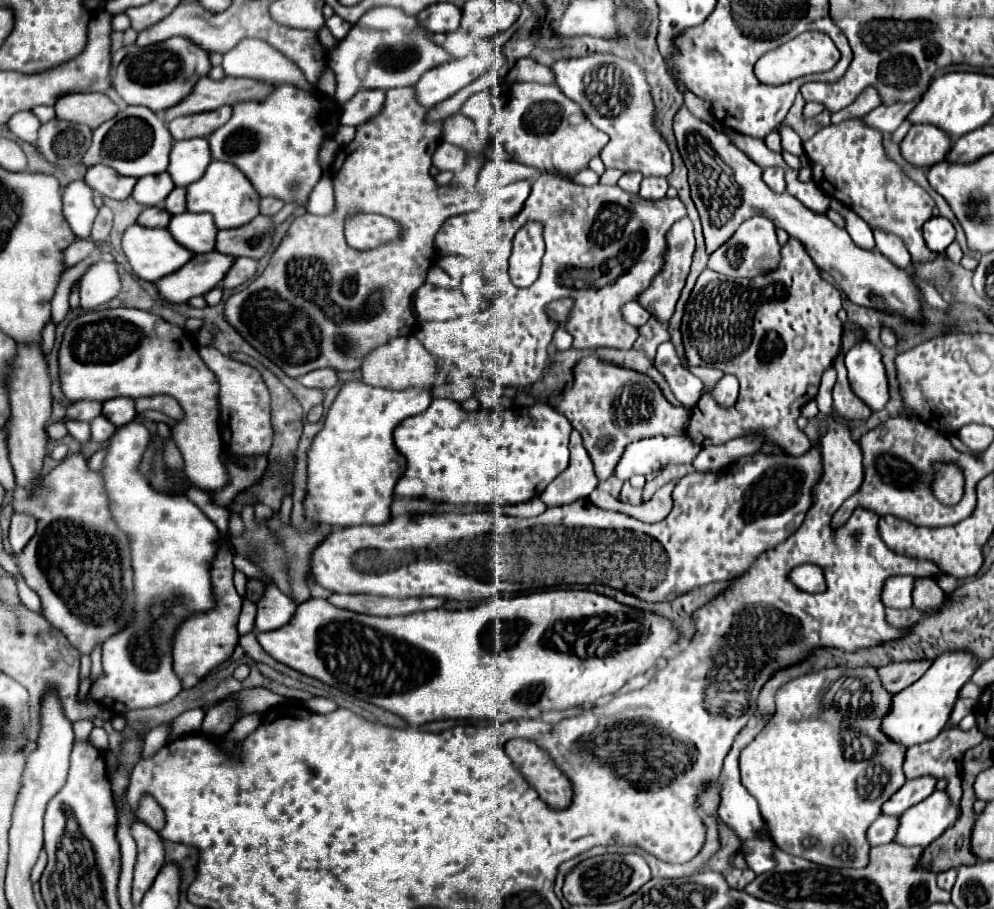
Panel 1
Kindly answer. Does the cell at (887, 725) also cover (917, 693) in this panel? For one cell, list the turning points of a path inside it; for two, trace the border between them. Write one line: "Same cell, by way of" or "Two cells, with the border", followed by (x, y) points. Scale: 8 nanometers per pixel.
Same cell, by way of (907, 714)

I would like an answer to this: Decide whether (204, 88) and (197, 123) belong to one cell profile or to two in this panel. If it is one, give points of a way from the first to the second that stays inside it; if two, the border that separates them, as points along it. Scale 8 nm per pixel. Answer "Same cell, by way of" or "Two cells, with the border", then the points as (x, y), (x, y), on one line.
Two cells, with the border (167, 123), (171, 122), (171, 119), (179, 118), (183, 115), (192, 115), (200, 112), (209, 112), (212, 110), (217, 110), (220, 106), (231, 105)

